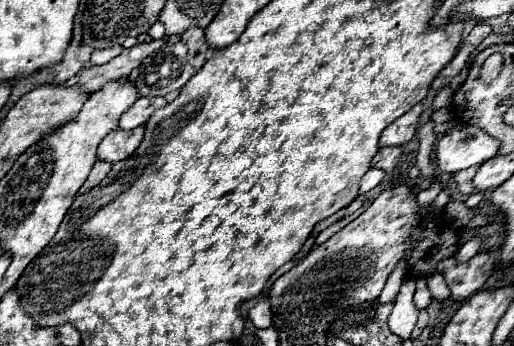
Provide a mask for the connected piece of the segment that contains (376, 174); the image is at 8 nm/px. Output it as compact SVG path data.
M369 169L369 171L361 177L359 193L367 193L367 191L371 191L373 187L377 187L377 185L383 181L385 175L387 175L387 173L385 173L383 169Z

